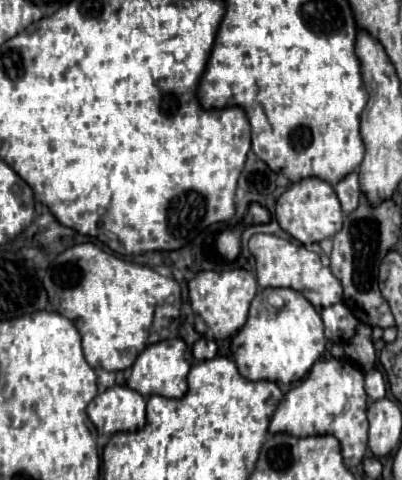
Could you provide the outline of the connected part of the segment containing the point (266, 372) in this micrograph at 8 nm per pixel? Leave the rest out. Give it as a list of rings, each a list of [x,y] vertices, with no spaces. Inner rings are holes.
[[[261,289],[249,309],[247,323],[233,337],[233,359],[247,381],[275,381],[291,385],[301,381],[325,351],[323,321],[315,307],[293,289]]]

